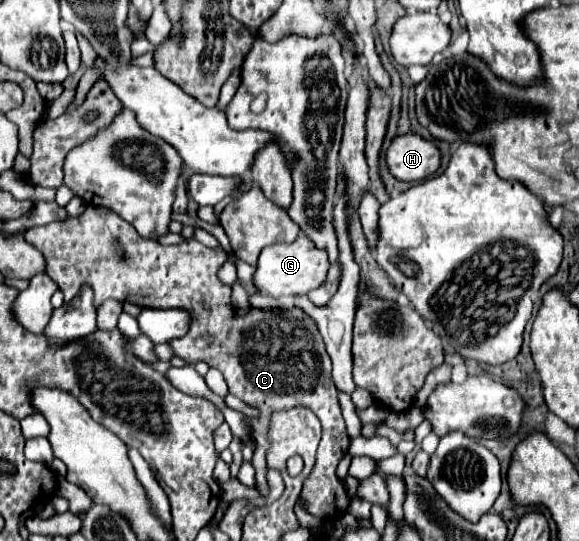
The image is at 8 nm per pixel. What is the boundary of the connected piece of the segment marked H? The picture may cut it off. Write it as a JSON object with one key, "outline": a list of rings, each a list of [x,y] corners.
{"outline":[[[409,132],[393,140],[387,150],[387,164],[395,178],[421,182],[439,170],[441,152],[433,140]]]}

